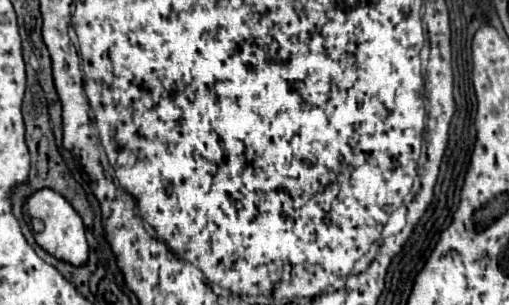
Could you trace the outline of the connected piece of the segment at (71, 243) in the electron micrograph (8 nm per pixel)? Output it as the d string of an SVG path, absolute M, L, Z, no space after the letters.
M38 190L36 194L32 194L26 200L26 206L30 206L30 214L26 212L24 218L30 220L42 220L44 230L40 234L36 234L36 242L38 246L42 246L46 252L50 252L52 256L56 256L58 260L70 262L74 266L84 266L84 262L88 262L88 242L86 242L86 234L84 234L84 224L82 218L78 216L78 212L70 206L70 202L66 202L64 196L60 196L54 190Z

